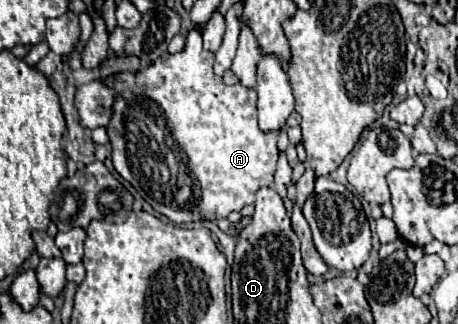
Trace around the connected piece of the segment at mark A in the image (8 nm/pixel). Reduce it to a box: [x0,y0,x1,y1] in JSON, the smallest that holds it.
[105,30,279,224]

